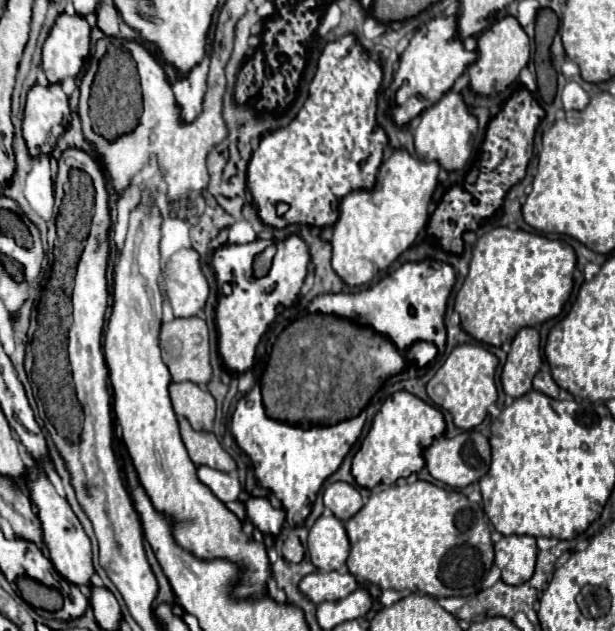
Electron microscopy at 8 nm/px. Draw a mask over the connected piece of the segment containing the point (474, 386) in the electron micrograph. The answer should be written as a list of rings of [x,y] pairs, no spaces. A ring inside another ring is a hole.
[[[477,343],[457,345],[451,351],[451,355],[447,357],[445,365],[427,383],[427,393],[435,405],[447,409],[453,415],[453,421],[457,427],[473,429],[487,417],[489,405],[493,405],[497,401],[497,385],[495,385],[497,365],[499,365],[497,355],[487,351],[483,345],[477,345]],[[439,383],[447,387],[447,393],[443,397],[437,397],[433,393]]]

